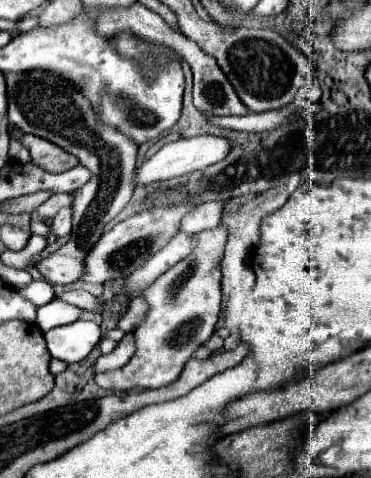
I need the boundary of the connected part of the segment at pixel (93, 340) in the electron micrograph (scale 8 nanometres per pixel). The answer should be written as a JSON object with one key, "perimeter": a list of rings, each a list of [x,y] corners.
{"perimeter":[[[78,319],[68,325],[60,325],[44,333],[48,351],[52,357],[66,363],[82,361],[102,339],[102,329],[96,321]]]}

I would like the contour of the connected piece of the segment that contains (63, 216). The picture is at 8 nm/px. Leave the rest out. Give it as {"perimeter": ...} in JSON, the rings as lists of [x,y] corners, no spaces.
{"perimeter":[[[66,207],[66,209],[62,209],[54,217],[54,221],[52,221],[52,233],[56,237],[64,237],[64,235],[70,233],[70,229],[72,229],[72,215],[70,215],[70,207]]]}

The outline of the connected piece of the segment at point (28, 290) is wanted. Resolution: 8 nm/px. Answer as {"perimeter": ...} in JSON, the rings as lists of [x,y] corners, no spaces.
{"perimeter":[[[40,279],[40,281],[32,281],[28,287],[20,289],[20,293],[24,293],[24,297],[28,297],[36,307],[52,301],[56,295],[54,295],[54,285]]]}

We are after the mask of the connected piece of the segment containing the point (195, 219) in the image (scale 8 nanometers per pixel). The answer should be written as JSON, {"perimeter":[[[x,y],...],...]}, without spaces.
{"perimeter":[[[208,201],[196,207],[196,211],[188,213],[184,221],[180,223],[180,231],[184,233],[200,233],[206,229],[216,229],[220,225],[220,213],[222,213],[224,201]]]}

